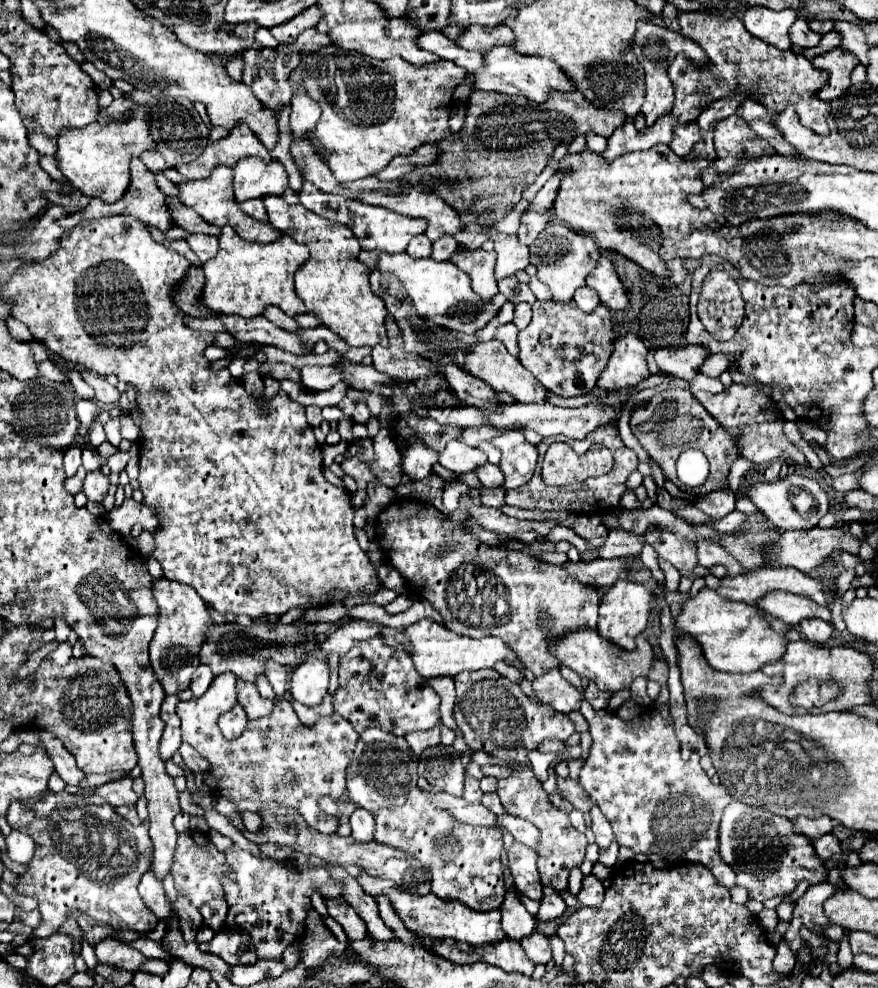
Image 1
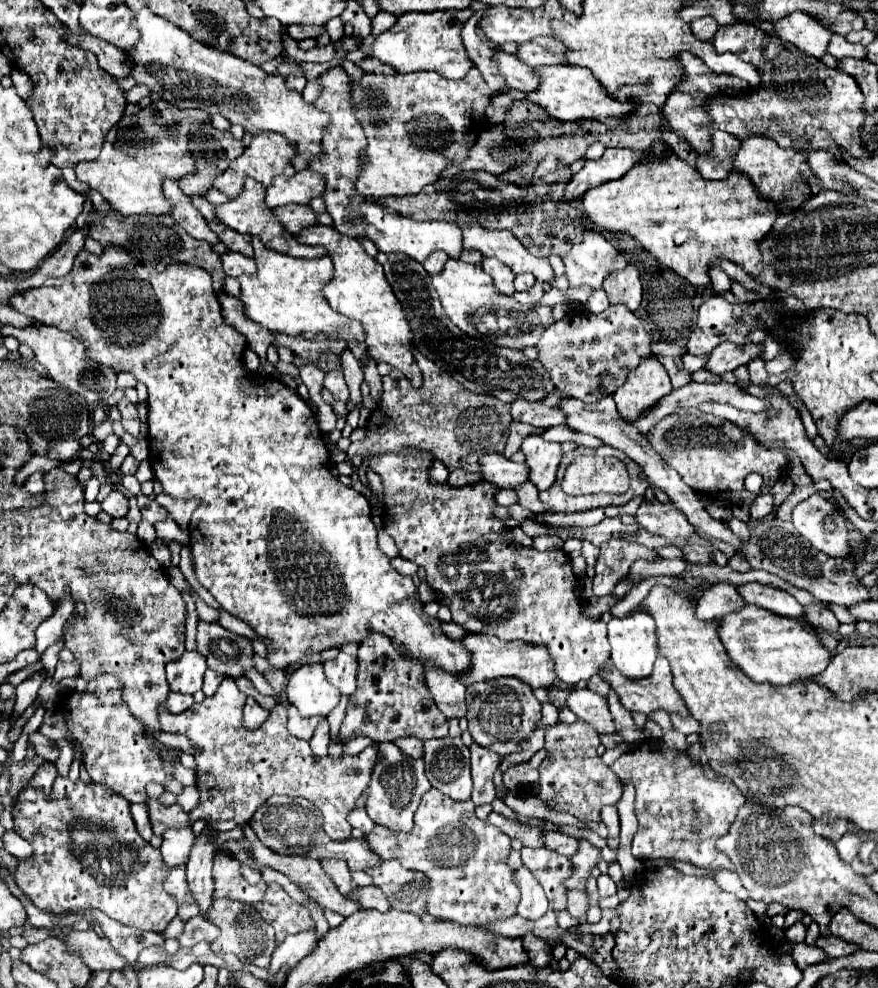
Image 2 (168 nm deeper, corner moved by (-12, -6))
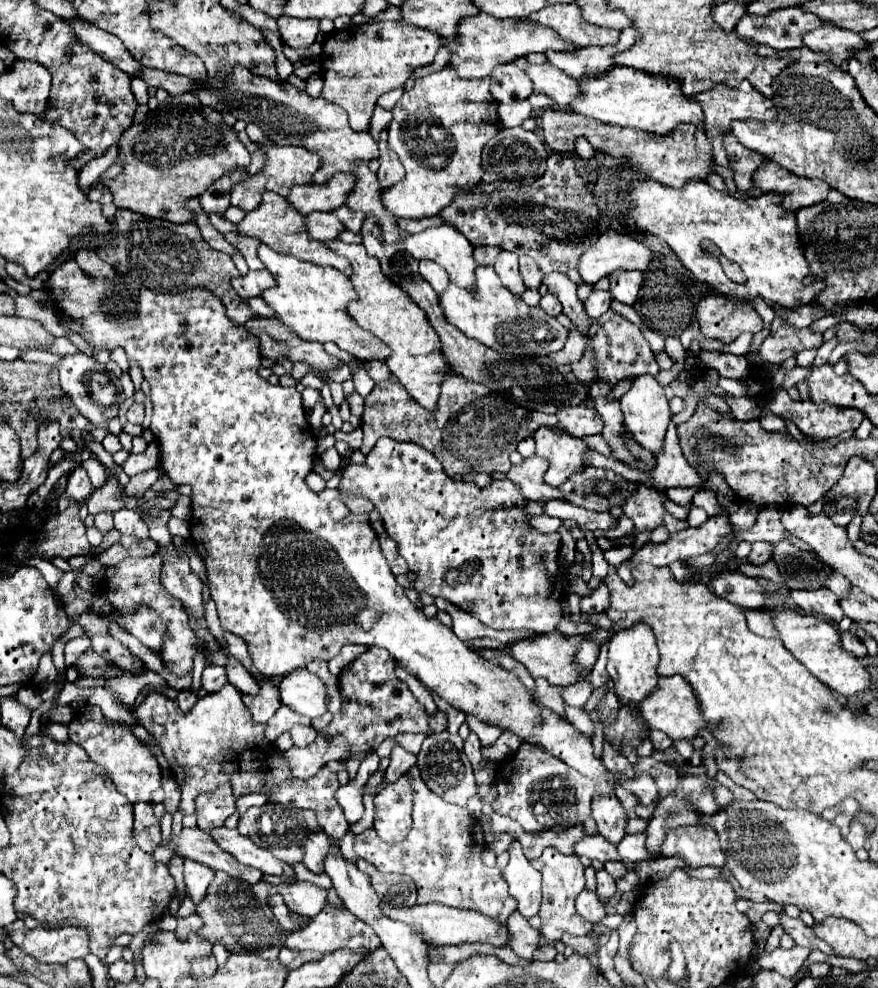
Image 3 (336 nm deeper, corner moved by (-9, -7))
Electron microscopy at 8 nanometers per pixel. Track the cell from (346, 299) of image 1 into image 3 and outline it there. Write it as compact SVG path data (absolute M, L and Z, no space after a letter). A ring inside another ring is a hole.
M339 239L325 241L325 245L337 255L347 257L353 267L351 283L357 293L357 301L349 303L347 313L357 321L357 325L371 331L391 349L391 355L385 359L385 363L389 371L399 379L399 383L407 389L407 393L425 409L435 409L439 397L439 383L443 379L443 373L449 371L449 365L439 353L441 347L439 347L437 333L429 327L425 313L409 299L409 295L405 295L399 287L389 283L385 275L381 275L381 267L377 259L367 255L363 245L347 245ZM435 349L437 355L431 355Z

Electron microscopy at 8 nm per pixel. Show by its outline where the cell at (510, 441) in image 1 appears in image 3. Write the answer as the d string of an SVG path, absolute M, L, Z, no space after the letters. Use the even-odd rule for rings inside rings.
M539 427L533 435L535 439L535 455L549 461L549 469L543 475L543 481L551 487L559 487L565 479L579 471L583 463L583 455L589 451L581 439L565 435L561 431L551 431L549 427Z

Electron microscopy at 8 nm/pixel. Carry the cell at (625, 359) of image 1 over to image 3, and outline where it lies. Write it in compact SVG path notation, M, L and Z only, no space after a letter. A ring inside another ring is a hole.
M639 375L637 379L633 379L629 391L621 397L621 411L623 411L625 427L637 439L637 443L641 443L641 447L649 447L649 451L659 453L663 447L663 439L671 415L663 385L653 375Z

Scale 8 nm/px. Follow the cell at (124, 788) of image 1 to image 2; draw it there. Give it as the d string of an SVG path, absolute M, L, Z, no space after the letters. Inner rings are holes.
M146 800L146 804L150 806L150 822L156 836L164 836L168 828L192 828L190 816L178 804L168 808L164 808L158 800Z

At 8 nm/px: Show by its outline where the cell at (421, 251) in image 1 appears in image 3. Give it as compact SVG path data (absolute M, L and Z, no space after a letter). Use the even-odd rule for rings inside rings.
M421 261L419 271L421 271L421 275L431 283L431 287L435 289L435 293L441 293L441 291L447 287L449 275L447 275L447 271L445 271L441 265L437 265L437 263L433 263L433 261Z

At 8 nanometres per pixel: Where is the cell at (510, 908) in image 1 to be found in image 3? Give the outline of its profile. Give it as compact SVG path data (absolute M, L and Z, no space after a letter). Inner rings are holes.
M517 841L511 843L509 855L511 859L507 871L503 871L503 879L509 883L509 893L519 903L519 913L531 919L539 913L541 905L541 873L531 867Z

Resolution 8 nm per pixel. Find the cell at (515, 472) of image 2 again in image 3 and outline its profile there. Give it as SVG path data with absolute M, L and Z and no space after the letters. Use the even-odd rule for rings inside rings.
M529 457L523 459L521 465L513 465L505 477L513 481L521 491L525 499L533 501L545 501L545 499L563 499L565 495L559 489L553 489L543 483L543 473L545 473L545 459L541 457Z

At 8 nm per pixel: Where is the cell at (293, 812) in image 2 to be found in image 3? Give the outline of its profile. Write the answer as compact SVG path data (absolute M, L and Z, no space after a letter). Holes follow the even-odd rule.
M265 803L261 807L251 807L247 813L239 817L237 829L241 835L253 839L259 847L269 847L279 859L285 859L287 863L299 863L303 859L303 843L307 841L307 835L319 829L315 813L309 809L297 809L297 807L281 807L281 805L271 805ZM297 825L305 825L297 831Z

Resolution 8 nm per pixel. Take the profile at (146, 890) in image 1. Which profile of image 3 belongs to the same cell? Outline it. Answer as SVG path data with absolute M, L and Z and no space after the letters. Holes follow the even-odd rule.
M185 859L185 887L187 887L187 895L195 905L205 897L205 891L213 881L213 875L215 875L213 869Z

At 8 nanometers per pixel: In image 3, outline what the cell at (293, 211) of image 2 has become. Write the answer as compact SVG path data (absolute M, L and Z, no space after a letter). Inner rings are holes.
M313 211L311 215L305 215L305 229L311 239L325 241L325 239L337 239L337 235L343 231L343 225L333 213Z

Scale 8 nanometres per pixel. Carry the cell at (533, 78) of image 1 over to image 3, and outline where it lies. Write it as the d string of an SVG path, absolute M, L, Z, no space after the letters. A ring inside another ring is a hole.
M613 67L599 77L585 77L579 81L581 95L569 105L573 113L593 117L607 125L641 129L657 135L667 135L679 123L701 125L703 111L691 97L679 93L679 83L669 77L653 77L631 67Z

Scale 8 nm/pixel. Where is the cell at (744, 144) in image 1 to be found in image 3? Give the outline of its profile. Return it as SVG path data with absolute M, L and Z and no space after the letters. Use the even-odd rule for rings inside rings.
M765 159L753 173L753 185L759 191L785 195L785 199L781 201L781 207L785 207L785 211L799 211L803 207L821 203L831 189L821 179L799 177L791 171L785 171L785 167L781 167L773 159Z

